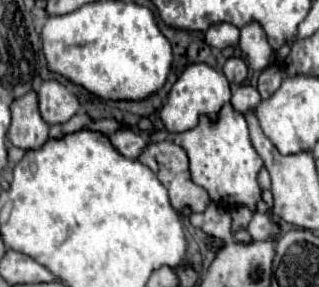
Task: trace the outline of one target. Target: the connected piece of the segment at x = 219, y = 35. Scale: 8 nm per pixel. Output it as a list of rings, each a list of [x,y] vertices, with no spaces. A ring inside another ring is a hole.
[[[219,22],[209,26],[205,32],[205,42],[215,48],[225,48],[225,46],[237,46],[239,44],[239,28],[227,22]]]

